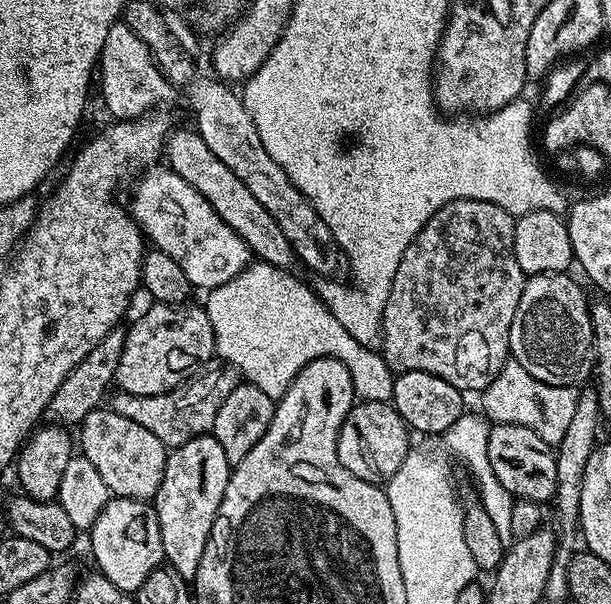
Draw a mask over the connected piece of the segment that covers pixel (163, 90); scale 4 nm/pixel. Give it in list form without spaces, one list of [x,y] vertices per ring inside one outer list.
[[[122,20],[107,31],[98,61],[98,84],[99,80],[104,104],[116,120],[136,119],[156,107],[168,106],[164,104],[178,96],[177,88],[165,79],[149,47]]]

